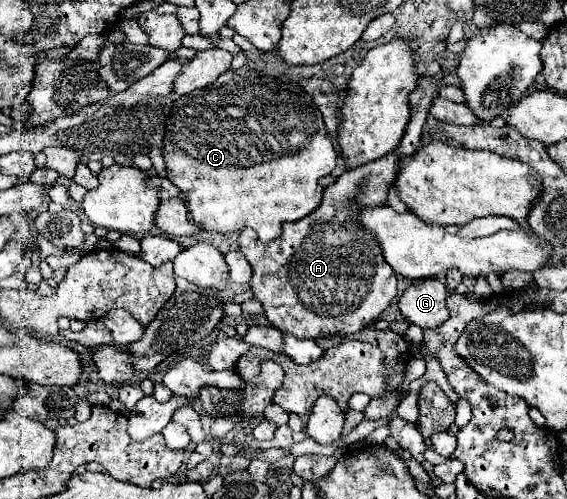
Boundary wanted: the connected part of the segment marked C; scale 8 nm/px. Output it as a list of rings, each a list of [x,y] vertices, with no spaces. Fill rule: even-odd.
[[[240,67],[236,71],[226,71],[210,87],[192,91],[188,95],[182,95],[182,97],[176,99],[176,103],[174,103],[170,115],[168,115],[168,121],[166,121],[162,157],[164,157],[164,163],[166,163],[168,179],[184,195],[184,201],[186,201],[186,207],[188,207],[188,211],[192,215],[192,221],[200,229],[204,229],[204,231],[216,231],[216,233],[238,233],[238,231],[250,227],[250,229],[254,229],[260,235],[260,239],[264,243],[268,243],[268,241],[272,241],[272,239],[276,239],[280,235],[284,221],[298,221],[298,219],[306,217],[308,213],[312,213],[320,205],[324,189],[318,185],[318,179],[332,173],[332,169],[336,167],[338,153],[334,149],[334,143],[328,137],[328,131],[324,127],[324,121],[322,121],[322,113],[312,103],[312,97],[300,85],[290,85],[290,83],[266,77],[266,75],[262,75],[262,73],[254,71],[254,69]]]

